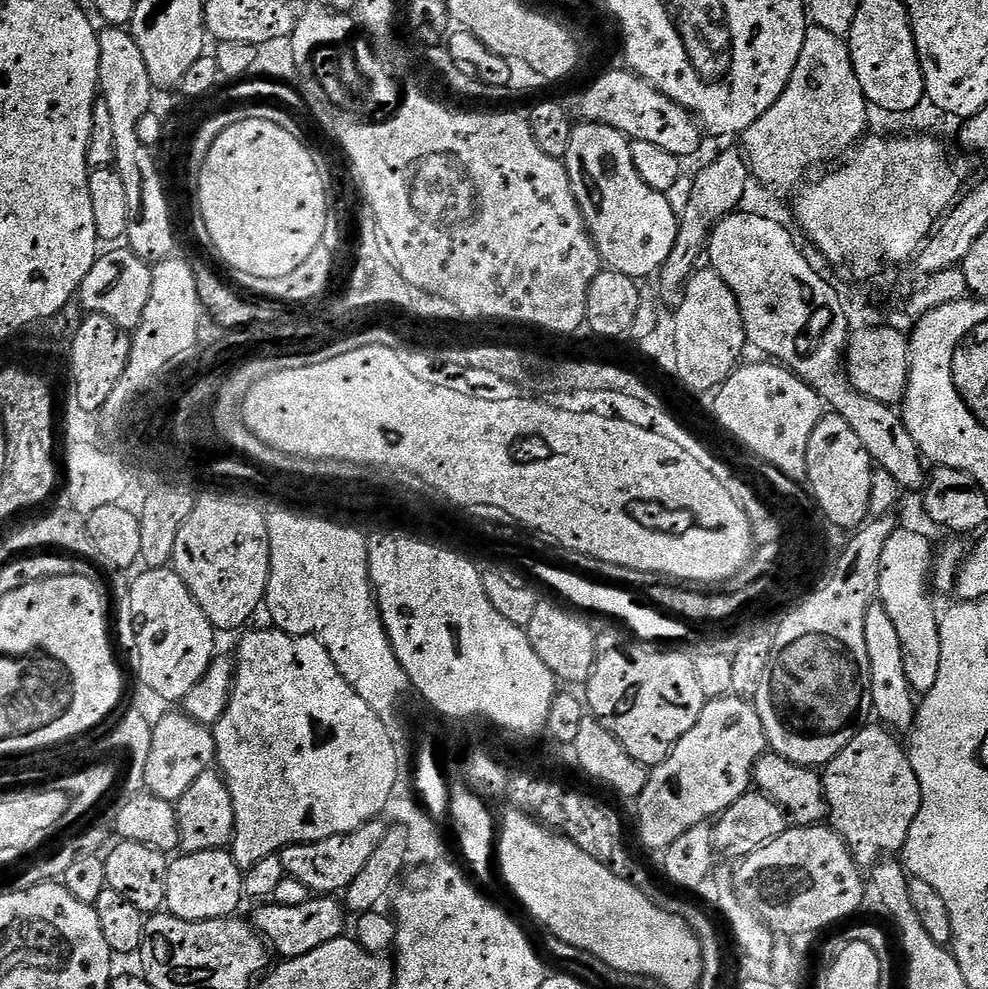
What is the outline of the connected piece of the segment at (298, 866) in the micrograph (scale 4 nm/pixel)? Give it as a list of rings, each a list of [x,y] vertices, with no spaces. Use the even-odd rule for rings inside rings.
[[[377,818],[350,834],[331,836],[313,844],[292,844],[279,853],[285,873],[302,882],[302,886],[309,888],[314,894],[343,893],[352,885],[354,878],[358,878],[358,874],[366,870],[370,858],[374,858],[374,852],[388,836],[389,825],[384,825],[382,821],[383,819]]]

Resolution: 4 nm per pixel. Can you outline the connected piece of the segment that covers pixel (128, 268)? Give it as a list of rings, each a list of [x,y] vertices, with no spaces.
[[[116,246],[113,252],[97,255],[94,266],[90,266],[90,274],[86,274],[86,278],[82,278],[82,286],[78,293],[78,304],[85,309],[85,313],[91,314],[97,312],[106,318],[110,318],[110,322],[114,322],[118,327],[125,330],[134,330],[142,322],[142,314],[146,311],[146,306],[150,302],[150,284],[152,282],[153,265],[149,261],[144,260],[138,254],[134,254],[131,248],[127,246]]]

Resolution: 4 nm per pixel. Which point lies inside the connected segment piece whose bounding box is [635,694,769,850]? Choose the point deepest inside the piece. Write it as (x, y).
(712, 766)

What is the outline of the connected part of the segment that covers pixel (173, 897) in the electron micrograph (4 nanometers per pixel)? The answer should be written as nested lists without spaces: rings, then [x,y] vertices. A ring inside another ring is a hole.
[[[223,848],[205,852],[184,852],[168,865],[166,878],[166,912],[190,922],[227,920],[235,917],[240,903],[246,900],[244,891],[245,869]]]

